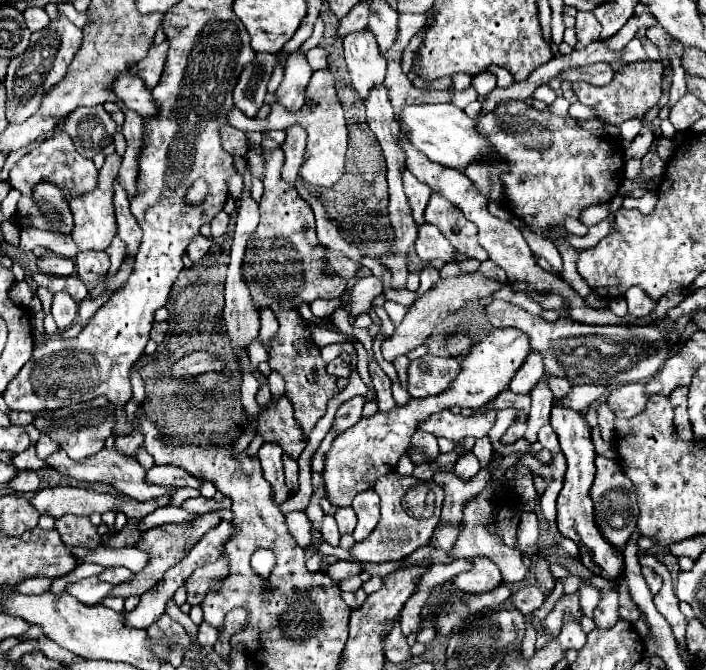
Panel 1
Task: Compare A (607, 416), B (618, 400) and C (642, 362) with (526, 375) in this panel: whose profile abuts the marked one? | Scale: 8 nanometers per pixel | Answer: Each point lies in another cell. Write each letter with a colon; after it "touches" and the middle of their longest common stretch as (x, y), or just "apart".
A: apart
B: apart
C: touches (542, 359)

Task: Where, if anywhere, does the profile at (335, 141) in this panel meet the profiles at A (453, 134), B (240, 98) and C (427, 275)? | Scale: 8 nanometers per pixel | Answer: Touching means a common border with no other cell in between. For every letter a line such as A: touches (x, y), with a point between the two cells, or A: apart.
A: apart
B: touches (243, 112)
C: apart

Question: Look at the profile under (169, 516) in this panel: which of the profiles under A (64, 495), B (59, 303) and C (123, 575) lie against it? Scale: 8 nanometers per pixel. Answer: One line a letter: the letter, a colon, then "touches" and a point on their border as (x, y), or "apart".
A: touches (154, 510)
B: apart
C: apart

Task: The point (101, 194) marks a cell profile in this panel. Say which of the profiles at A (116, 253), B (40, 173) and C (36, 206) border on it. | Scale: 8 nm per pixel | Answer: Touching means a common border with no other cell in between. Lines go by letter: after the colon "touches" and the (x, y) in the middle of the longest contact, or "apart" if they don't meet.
A: touches (110, 242)
B: touches (87, 191)
C: touches (69, 208)

